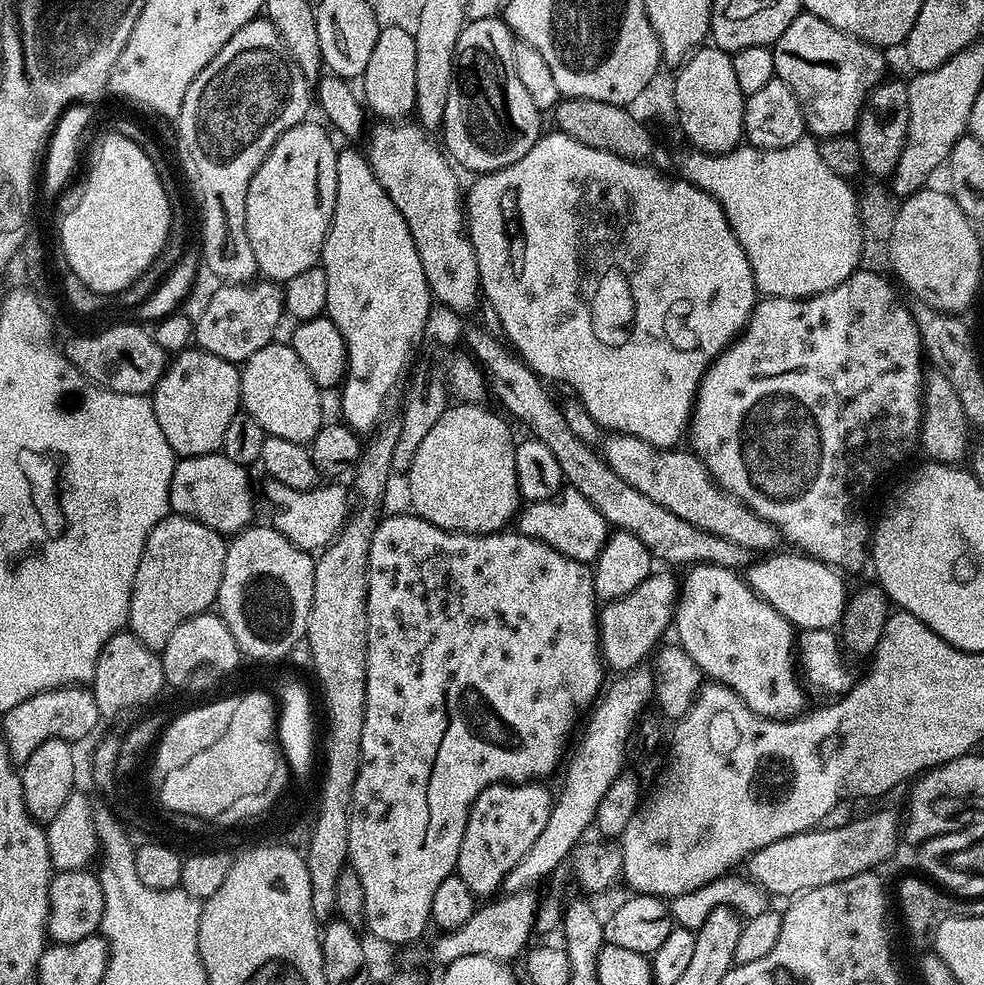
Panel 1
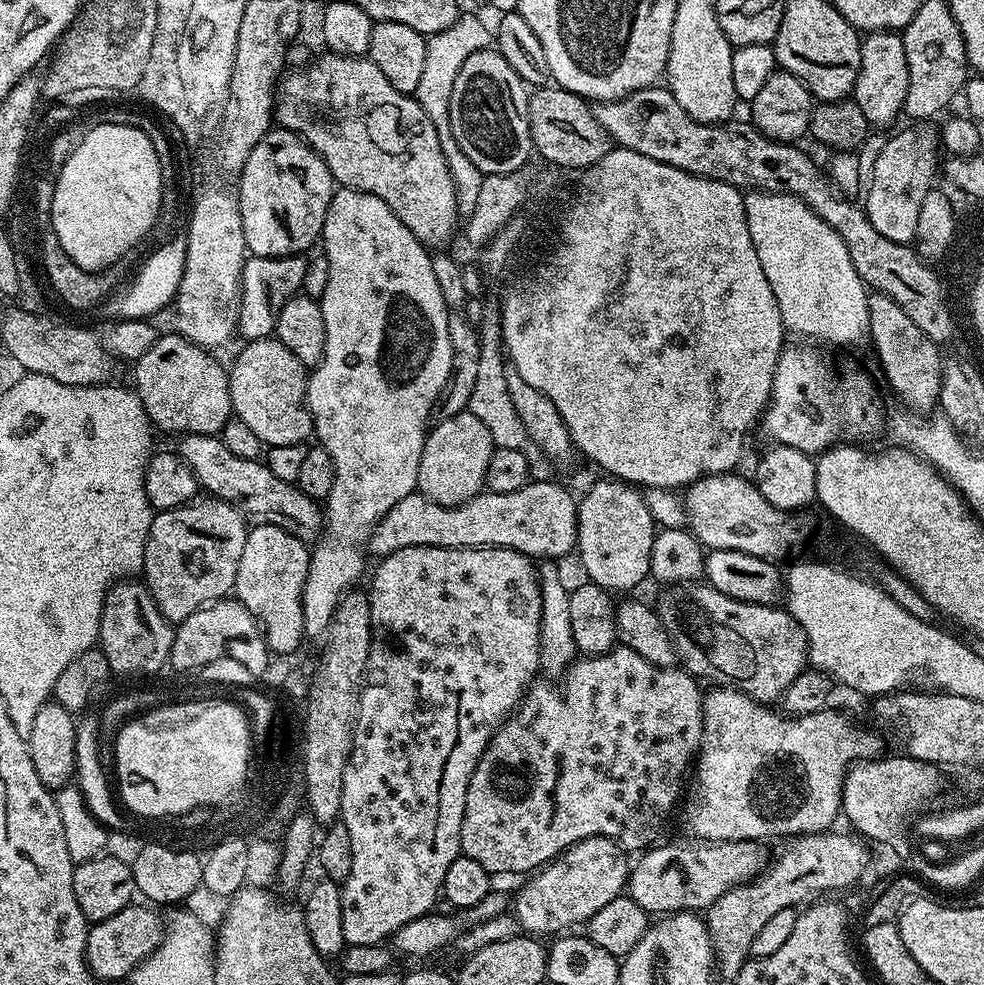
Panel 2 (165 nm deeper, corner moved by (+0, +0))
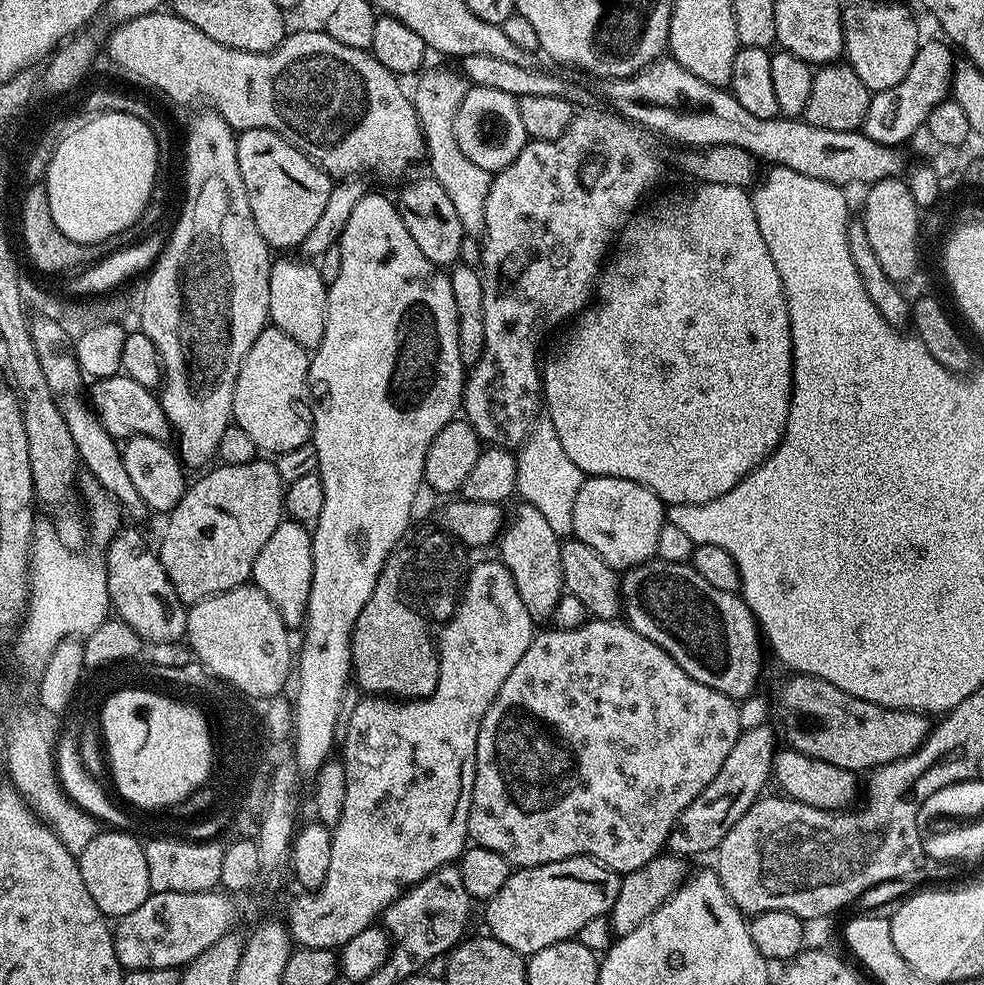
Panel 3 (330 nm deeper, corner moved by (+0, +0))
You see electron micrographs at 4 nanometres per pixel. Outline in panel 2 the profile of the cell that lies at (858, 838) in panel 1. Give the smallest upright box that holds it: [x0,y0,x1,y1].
[626,840,770,914]

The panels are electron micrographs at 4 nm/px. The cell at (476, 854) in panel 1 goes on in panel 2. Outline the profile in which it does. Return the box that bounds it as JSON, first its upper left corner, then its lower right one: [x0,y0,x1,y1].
[460,646,704,874]

